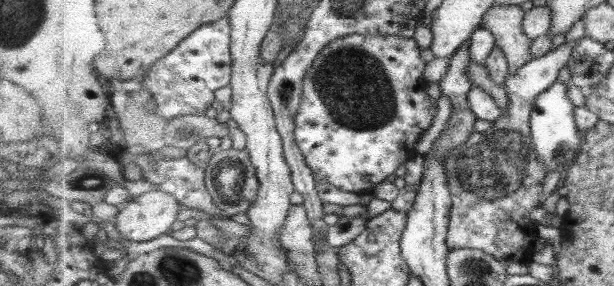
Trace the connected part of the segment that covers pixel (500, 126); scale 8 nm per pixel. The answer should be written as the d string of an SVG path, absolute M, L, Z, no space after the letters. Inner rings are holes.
M580 39L568 41L559 48L553 49L545 56L535 57L517 74L508 74L506 89L510 94L510 107L506 114L499 117L495 124L487 132L473 133L465 143L454 148L445 159L447 166L447 184L449 184L451 196L453 196L452 217L447 234L447 244L451 250L462 248L474 248L484 250L500 260L506 267L513 262L530 263L531 256L535 253L535 242L539 240L537 225L529 218L529 210L541 207L539 198L543 192L543 180L547 176L547 167L539 160L537 150L534 149L531 136L530 118L534 112L534 104L539 94L545 93L559 78L559 72L568 66L575 47Z

